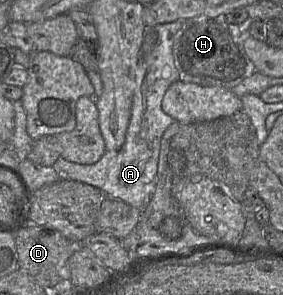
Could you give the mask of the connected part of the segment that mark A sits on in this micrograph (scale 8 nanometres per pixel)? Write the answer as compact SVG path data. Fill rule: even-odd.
M179 19L179 20L171 22L171 23L160 24L160 25L157 25L153 28L147 28L147 29L155 29L155 31L158 34L158 44L150 52L149 55L142 55L142 50L140 50L140 59L139 59L137 69L136 69L136 73L135 73L135 89L134 89L133 102L132 102L132 107L131 107L131 118L130 118L130 122L129 122L129 125L128 125L128 128L127 128L126 139L125 139L124 145L122 146L122 148L119 151L116 151L116 152L106 151L105 154L101 157L101 159L98 162L96 162L95 164L92 164L92 165L76 164L76 163L73 163L73 162L69 162L62 157L59 157L57 159L57 161L53 164L53 168L54 168L54 170L56 170L60 174L61 178L67 178L67 179L70 179L72 181L84 183L84 184L90 185L92 187L95 187L95 188L101 190L107 197L120 199L120 200L124 201L125 203L127 203L127 204L131 205L132 207L137 208L139 210L143 210L148 205L148 203L151 200L152 195L155 192L155 188L156 188L157 165L158 165L158 158L159 158L159 151L160 151L162 136L163 136L164 132L166 131L166 129L172 123L176 122L176 120L174 120L173 118L171 118L170 116L165 114L163 112L162 108L161 108L162 99L163 99L167 89L170 87L171 84L180 80L179 73L178 73L175 65L174 65L173 46L174 46L174 42L176 40L176 37L186 28L186 26L188 24L190 24L190 21Z

